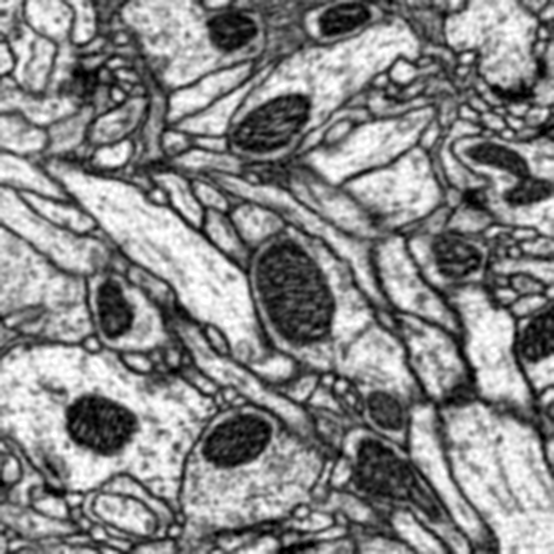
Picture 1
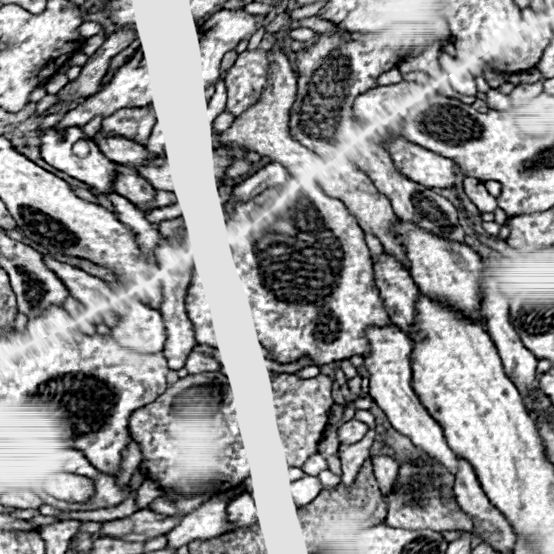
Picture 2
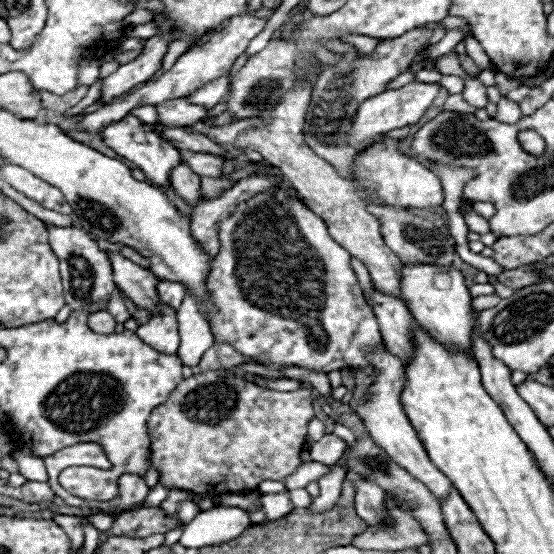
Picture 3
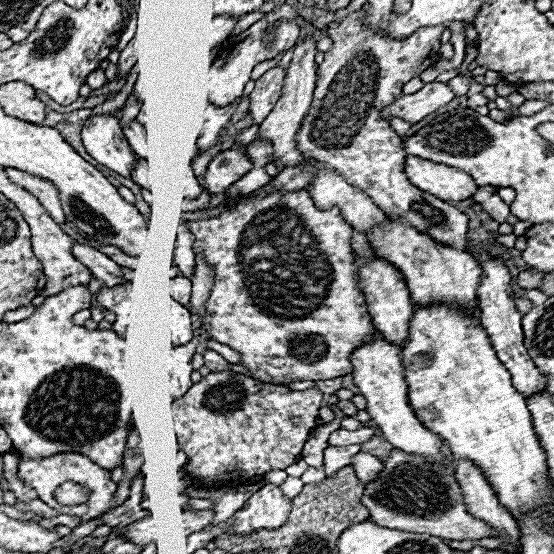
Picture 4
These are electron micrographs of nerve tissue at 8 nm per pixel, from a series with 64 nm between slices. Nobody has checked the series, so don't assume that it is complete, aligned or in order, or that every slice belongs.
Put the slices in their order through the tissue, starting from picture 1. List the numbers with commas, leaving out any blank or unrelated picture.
1, 3, 2, 4

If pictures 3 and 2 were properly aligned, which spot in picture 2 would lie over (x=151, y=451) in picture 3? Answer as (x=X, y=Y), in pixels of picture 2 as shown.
(x=135, y=455)

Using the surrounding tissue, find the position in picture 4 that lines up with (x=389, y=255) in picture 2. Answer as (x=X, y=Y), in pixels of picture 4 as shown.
(x=388, y=274)

